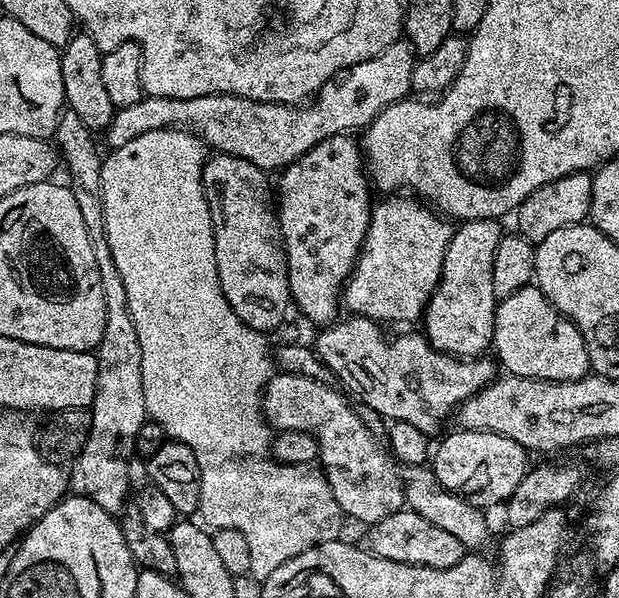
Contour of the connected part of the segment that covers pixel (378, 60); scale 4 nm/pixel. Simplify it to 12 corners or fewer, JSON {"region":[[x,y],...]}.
{"region":[[399,40],[307,104],[145,95],[118,108],[109,149],[182,128],[209,149],[283,170],[369,126],[411,91]]}

